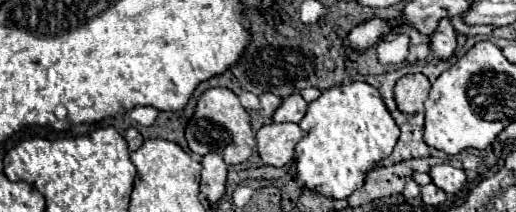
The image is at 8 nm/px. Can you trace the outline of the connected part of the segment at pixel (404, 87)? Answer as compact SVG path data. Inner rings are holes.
M406 74L396 82L394 98L402 112L416 114L424 112L424 102L430 92L430 82L424 74Z

